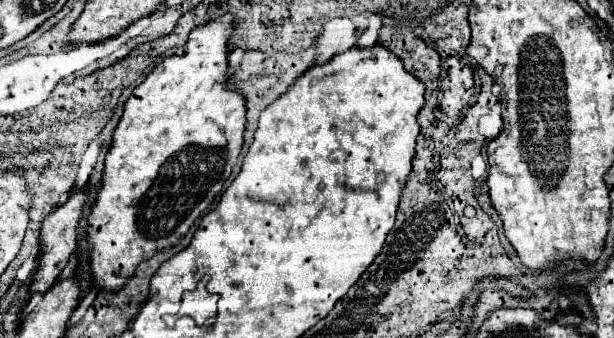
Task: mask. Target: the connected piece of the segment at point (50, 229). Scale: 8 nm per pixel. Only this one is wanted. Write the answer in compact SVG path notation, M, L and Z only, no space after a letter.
M79 189L75 193L69 195L67 203L55 211L51 211L45 221L41 223L41 231L39 231L39 245L41 245L41 251L39 251L39 265L37 265L37 271L33 273L33 281L29 285L29 295L27 295L27 301L37 295L37 293L45 293L53 287L53 283L57 281L59 273L63 271L63 267L67 265L71 253L75 251L77 247L77 221L81 217L81 209L85 205L85 199L87 199L87 189Z

